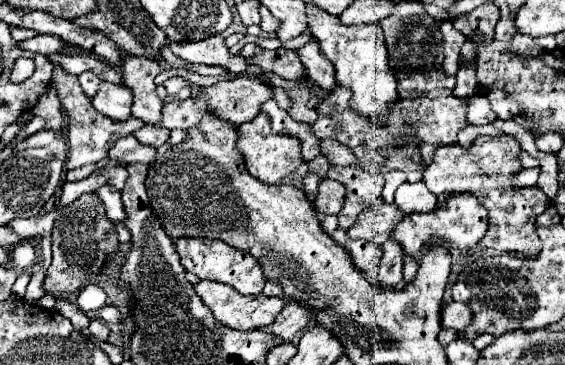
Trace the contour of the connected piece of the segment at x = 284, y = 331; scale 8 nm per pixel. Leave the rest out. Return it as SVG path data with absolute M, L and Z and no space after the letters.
M288 302L280 312L280 316L276 318L276 322L260 330L266 334L276 334L284 342L290 342L296 336L296 332L306 328L306 324L310 322L312 322L312 312L308 308L302 308L302 304Z

